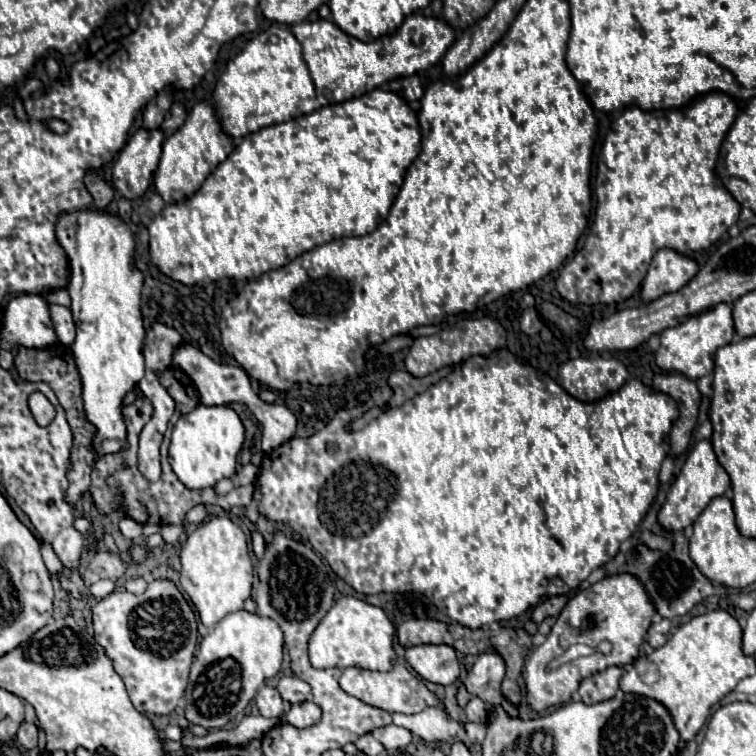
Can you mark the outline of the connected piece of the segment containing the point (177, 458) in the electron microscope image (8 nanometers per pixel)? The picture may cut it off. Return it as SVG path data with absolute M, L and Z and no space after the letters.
M198 405L192 413L182 415L172 431L170 465L176 477L190 489L208 489L218 481L236 475L238 451L244 441L244 427L232 407Z

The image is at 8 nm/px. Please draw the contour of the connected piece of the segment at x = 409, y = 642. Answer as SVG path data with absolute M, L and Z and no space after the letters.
M412 619L402 623L396 629L398 643L406 647L432 643L432 645L452 645L456 651L466 653L466 629L458 627L452 629L452 625L432 621L432 619Z

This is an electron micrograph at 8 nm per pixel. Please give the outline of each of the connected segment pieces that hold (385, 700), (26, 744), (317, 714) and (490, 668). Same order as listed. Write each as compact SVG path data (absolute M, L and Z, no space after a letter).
M394 663L392 669L386 673L348 667L348 669L344 669L344 673L340 677L340 687L348 695L362 699L362 703L384 709L388 713L420 713L424 707L436 707L438 705L438 697L432 691L428 691L424 681L414 677L402 663Z
M22 723L22 727L18 729L18 735L16 735L20 747L24 747L26 751L32 751L38 743L38 733L36 733L36 727L30 725L30 723Z
M312 701L298 703L286 713L286 723L294 725L298 729L312 727L314 723L318 723L318 719L322 719L322 709L316 703L312 703Z
M498 653L478 655L474 667L468 671L464 681L466 689L490 705L500 705L504 695L500 683L504 679L504 659Z

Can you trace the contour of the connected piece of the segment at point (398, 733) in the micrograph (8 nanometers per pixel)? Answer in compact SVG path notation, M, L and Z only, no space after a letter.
M386 725L380 729L374 729L372 735L386 747L386 749L402 749L412 743L412 733L398 725Z

